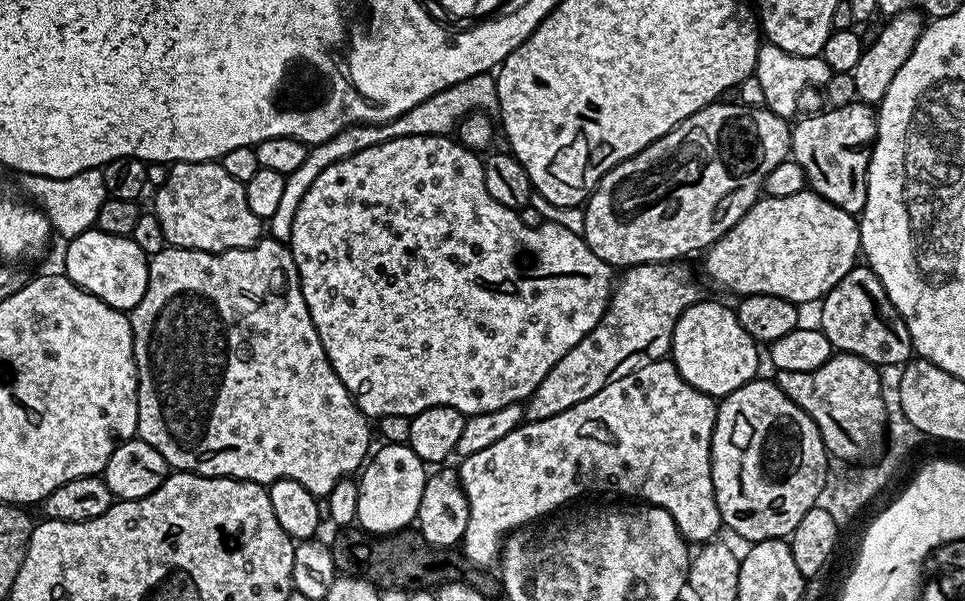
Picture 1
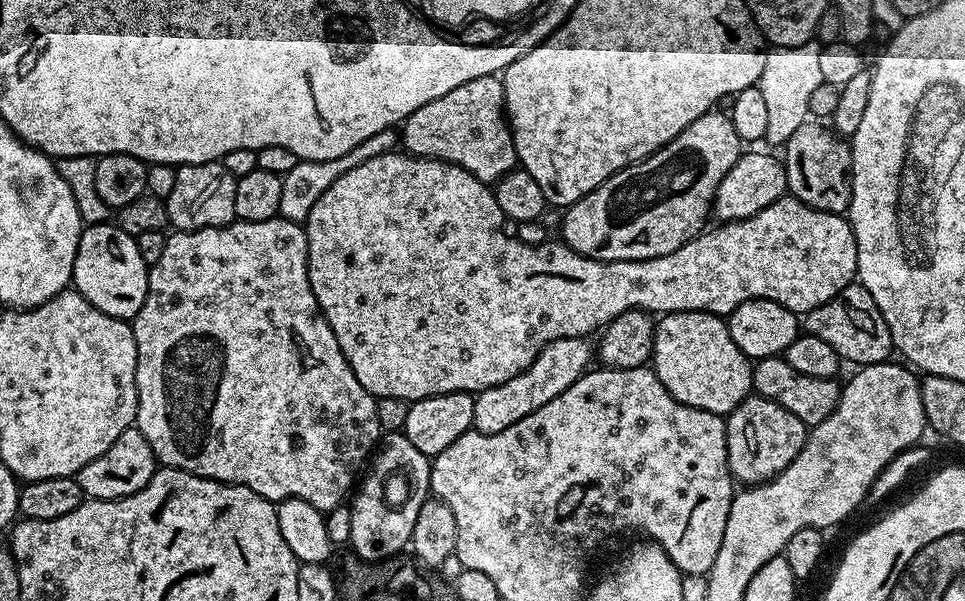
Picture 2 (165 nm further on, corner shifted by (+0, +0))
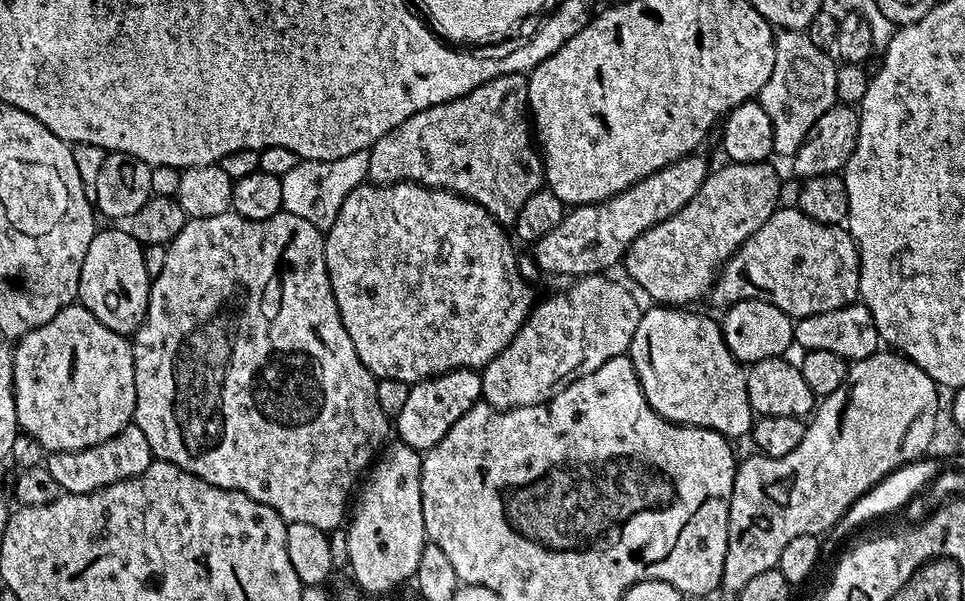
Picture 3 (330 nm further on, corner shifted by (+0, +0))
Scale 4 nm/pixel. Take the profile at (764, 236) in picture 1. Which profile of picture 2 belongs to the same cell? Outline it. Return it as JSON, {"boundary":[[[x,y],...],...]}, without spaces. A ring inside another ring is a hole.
{"boundary":[[[403,150],[383,152],[358,166],[354,170],[346,170],[318,202],[314,202],[314,210],[310,210],[306,221],[308,233],[308,277],[314,290],[314,298],[318,302],[321,314],[326,318],[330,330],[334,330],[334,338],[338,338],[338,346],[350,366],[354,370],[354,378],[362,382],[362,386],[370,395],[377,398],[402,398],[415,402],[422,398],[430,398],[438,394],[454,394],[455,392],[471,392],[490,390],[492,386],[502,386],[502,382],[510,382],[547,344],[562,338],[591,337],[591,332],[599,333],[618,314],[639,308],[649,314],[667,314],[669,312],[713,312],[716,316],[726,318],[742,302],[747,300],[769,300],[786,306],[797,314],[806,314],[834,298],[857,279],[856,275],[856,239],[852,233],[852,225],[838,212],[823,212],[804,204],[797,196],[785,194],[780,199],[770,202],[758,214],[745,220],[730,220],[717,223],[717,228],[709,227],[695,236],[690,242],[678,246],[670,254],[662,254],[662,258],[646,258],[645,260],[595,260],[574,251],[569,244],[549,242],[547,244],[524,244],[511,231],[504,232],[506,217],[496,201],[495,191],[483,184],[474,174],[462,170],[462,166],[451,164],[445,160],[435,160],[425,156],[409,156]]]}

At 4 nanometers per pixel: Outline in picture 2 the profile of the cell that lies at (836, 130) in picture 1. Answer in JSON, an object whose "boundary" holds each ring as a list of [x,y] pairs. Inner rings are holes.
{"boundary":[[[806,122],[782,148],[788,192],[823,212],[847,213],[852,201],[852,149],[831,127]]]}

